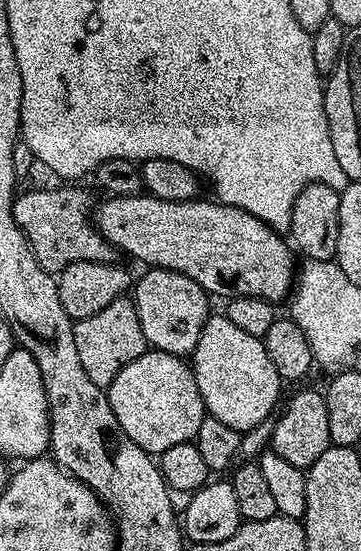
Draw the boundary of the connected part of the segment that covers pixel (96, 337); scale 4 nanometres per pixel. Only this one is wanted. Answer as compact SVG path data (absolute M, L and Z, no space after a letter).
M130 298L111 302L92 318L74 321L74 338L80 366L84 366L88 378L92 378L92 382L96 382L96 386L104 390L109 389L121 368L140 358L148 350L144 330L140 330L140 318L136 318L136 306Z

